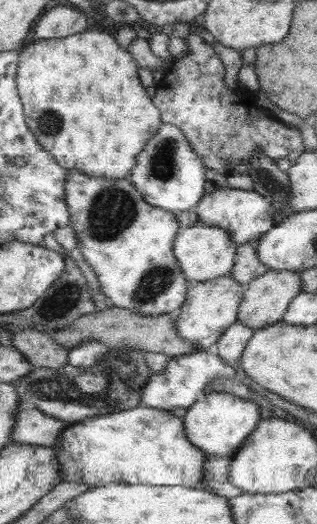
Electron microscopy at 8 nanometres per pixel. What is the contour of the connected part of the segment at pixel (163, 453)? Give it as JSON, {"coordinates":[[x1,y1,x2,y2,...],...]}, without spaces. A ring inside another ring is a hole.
{"coordinates":[[139,406,102,417,91,417,83,422,72,422,65,427,54,444,56,457,62,466,65,482,84,482,91,486,123,484,151,486,189,486,203,488,206,460,211,457,190,441,184,419,177,418,172,411]]}

